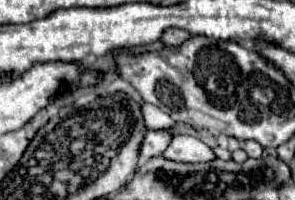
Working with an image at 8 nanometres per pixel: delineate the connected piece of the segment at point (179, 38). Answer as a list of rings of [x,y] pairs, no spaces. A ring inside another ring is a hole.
[[[169,28],[169,30],[163,32],[161,42],[163,42],[165,46],[169,46],[169,48],[177,48],[177,46],[181,46],[185,40],[189,40],[189,38],[191,38],[191,34],[189,34],[187,30],[181,30],[181,28]]]

